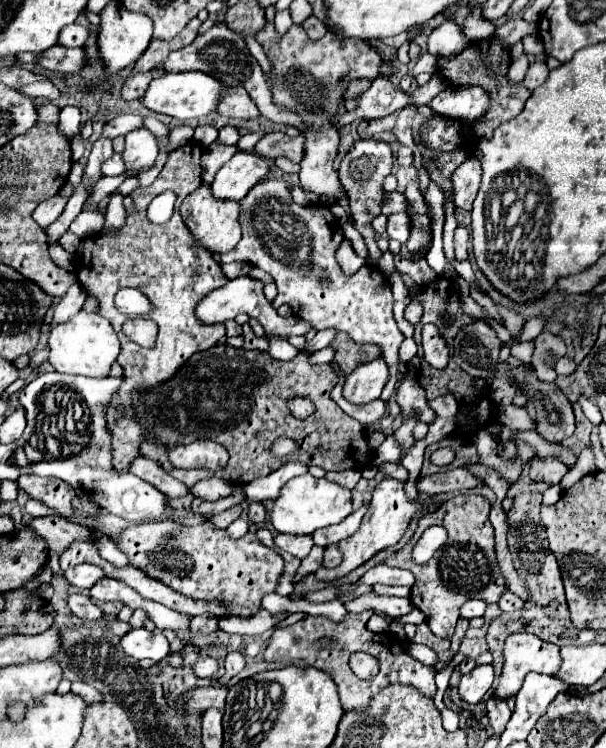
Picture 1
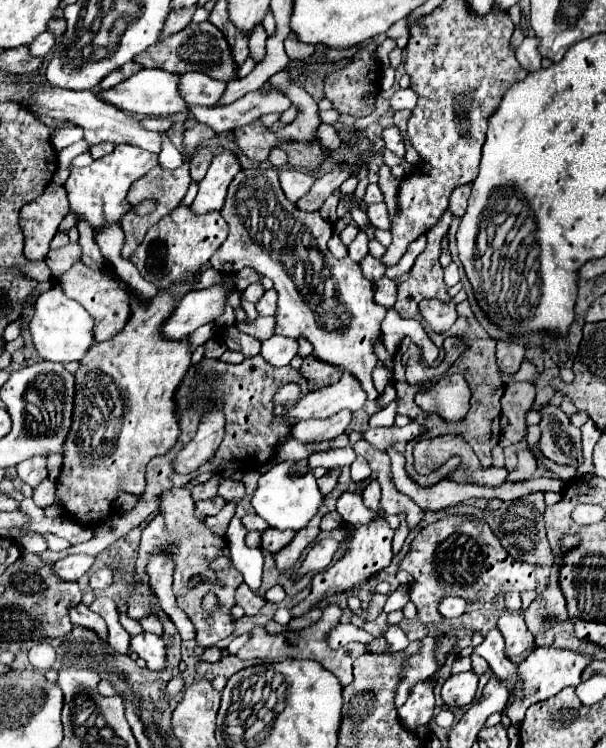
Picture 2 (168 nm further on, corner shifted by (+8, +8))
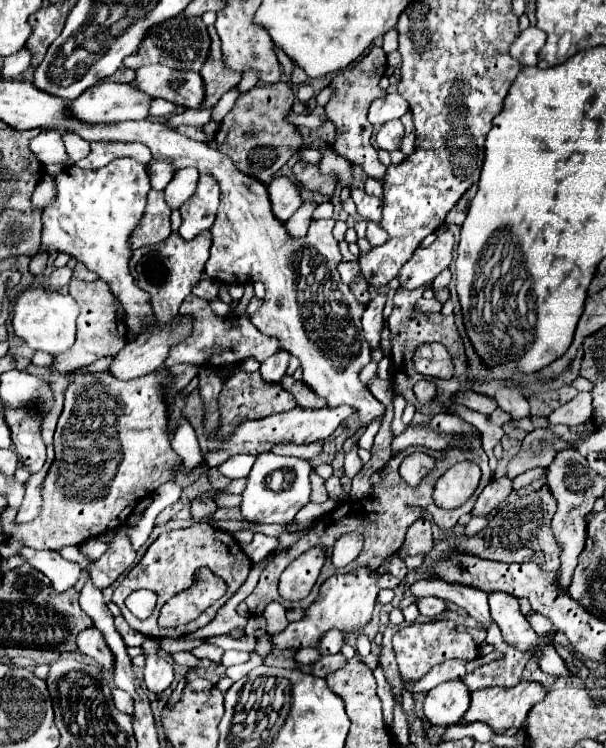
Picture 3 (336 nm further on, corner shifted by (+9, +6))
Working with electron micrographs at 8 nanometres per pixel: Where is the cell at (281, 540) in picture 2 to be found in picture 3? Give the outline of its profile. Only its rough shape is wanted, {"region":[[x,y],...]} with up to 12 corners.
{"region":[[264,534],[244,548],[252,562],[260,562],[268,552],[278,550],[280,540]]}

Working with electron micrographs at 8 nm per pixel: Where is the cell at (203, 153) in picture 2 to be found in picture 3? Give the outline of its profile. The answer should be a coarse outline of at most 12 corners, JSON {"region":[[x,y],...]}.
{"region":[[182,168],[166,186],[166,202],[180,208],[196,190],[200,172]]}

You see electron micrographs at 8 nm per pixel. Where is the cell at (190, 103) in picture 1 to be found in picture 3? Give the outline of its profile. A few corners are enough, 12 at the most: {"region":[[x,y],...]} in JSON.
{"region":[[98,82],[70,102],[82,122],[148,118],[134,84]]}

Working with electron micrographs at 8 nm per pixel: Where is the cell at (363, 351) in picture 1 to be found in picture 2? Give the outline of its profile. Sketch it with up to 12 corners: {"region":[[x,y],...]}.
{"region":[[313,356],[303,360],[299,372],[311,392],[341,378],[339,368],[319,362]]}

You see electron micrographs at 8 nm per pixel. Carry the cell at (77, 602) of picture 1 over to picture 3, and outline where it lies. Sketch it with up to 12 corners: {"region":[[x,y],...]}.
{"region":[[96,626],[76,638],[78,650],[110,672],[112,654]]}

